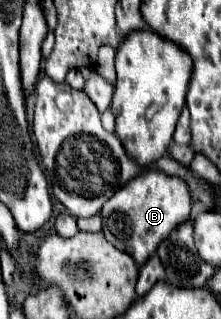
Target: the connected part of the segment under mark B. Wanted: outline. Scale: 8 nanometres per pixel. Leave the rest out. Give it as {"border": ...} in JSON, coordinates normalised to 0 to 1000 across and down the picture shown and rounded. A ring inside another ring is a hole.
{"border":[[[647,533],[629,539],[557,596],[529,596],[457,658],[466,734],[520,777],[593,796],[593,809],[647,834],[665,809],[710,784],[719,759],[756,734],[864,683],[864,602],[855,583],[729,533]]]}

